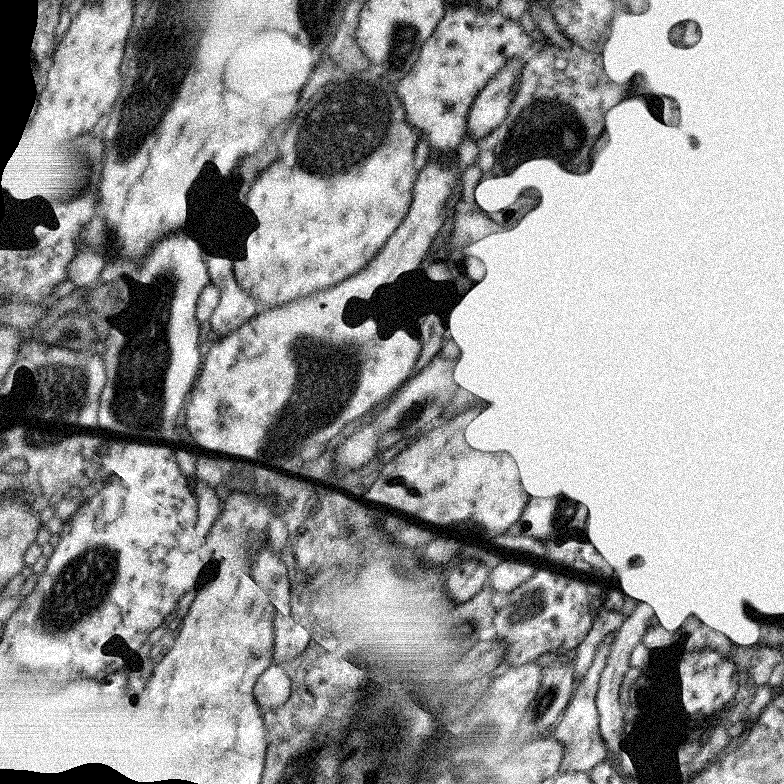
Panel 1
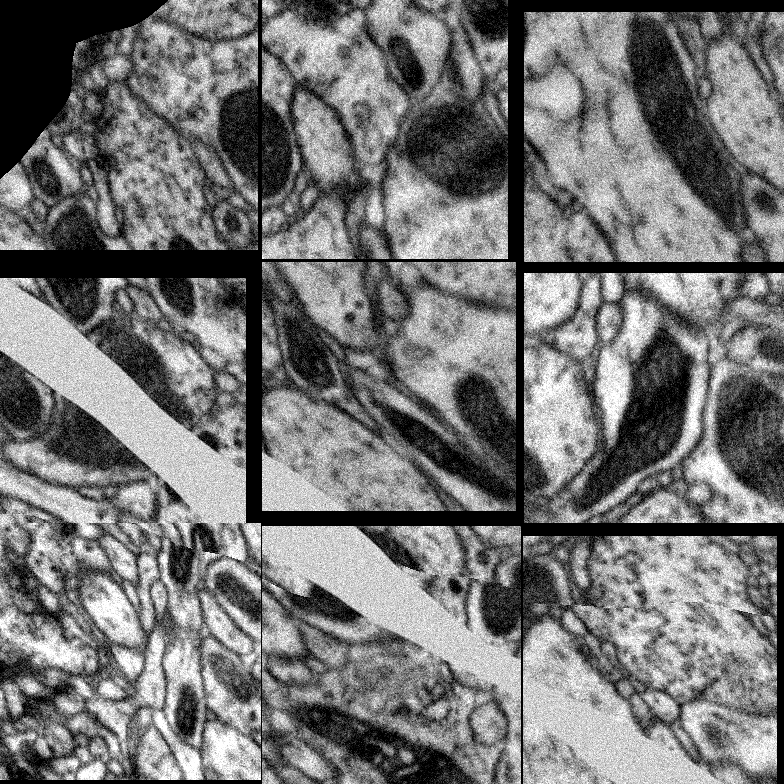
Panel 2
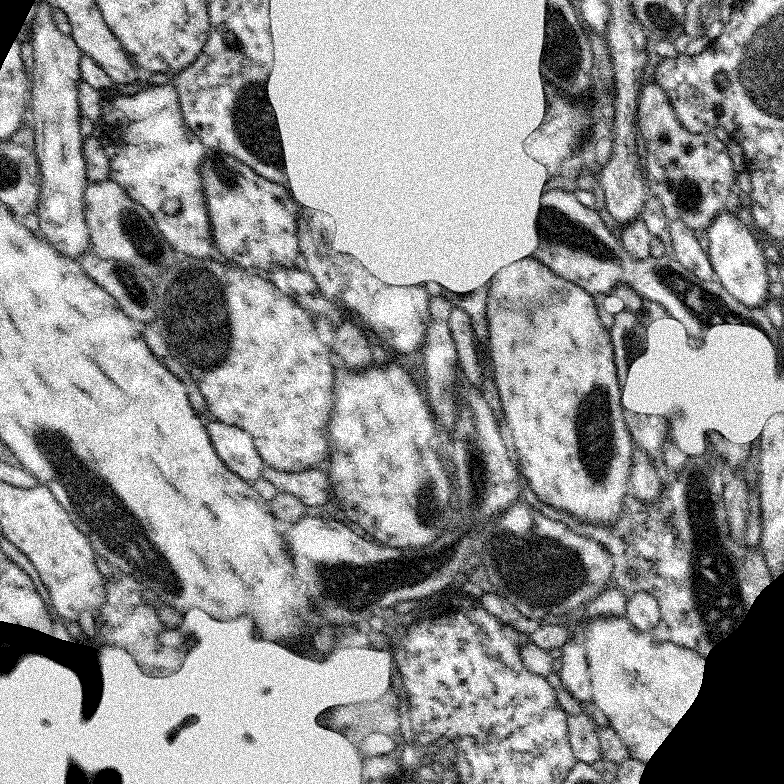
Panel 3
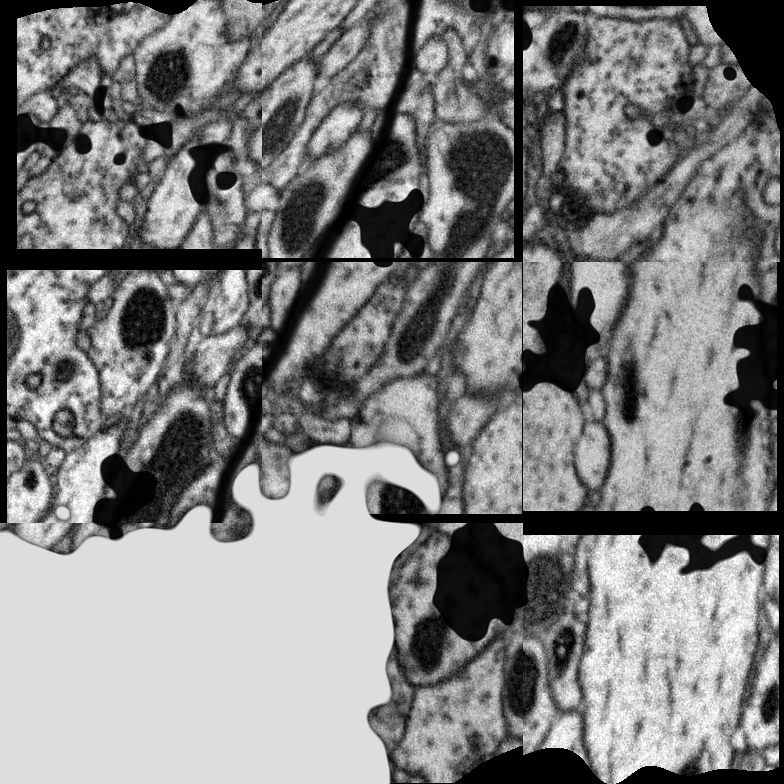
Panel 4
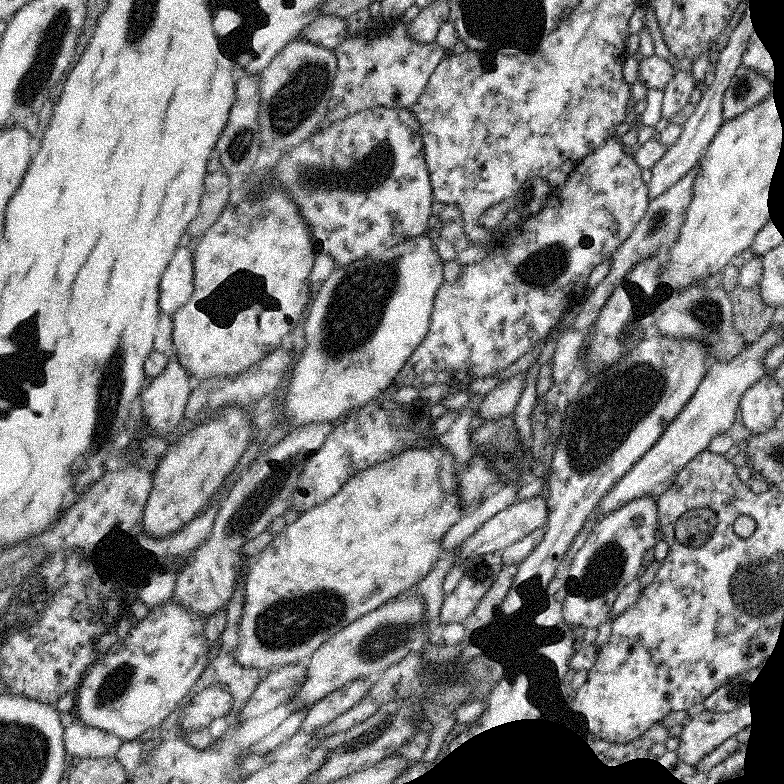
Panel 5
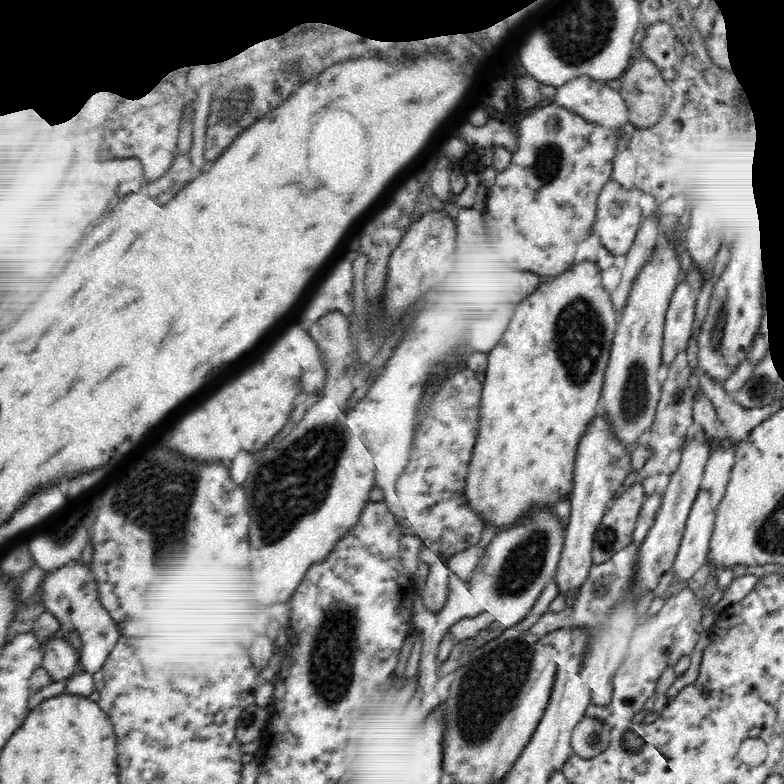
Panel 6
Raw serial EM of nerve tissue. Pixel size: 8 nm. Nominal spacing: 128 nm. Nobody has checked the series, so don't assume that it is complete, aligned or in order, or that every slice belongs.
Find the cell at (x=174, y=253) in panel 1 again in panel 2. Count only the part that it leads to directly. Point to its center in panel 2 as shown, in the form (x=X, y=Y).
(x=650, y=382)

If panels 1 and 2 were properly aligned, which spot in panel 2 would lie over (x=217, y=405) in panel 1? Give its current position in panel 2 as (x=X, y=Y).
(x=577, y=428)

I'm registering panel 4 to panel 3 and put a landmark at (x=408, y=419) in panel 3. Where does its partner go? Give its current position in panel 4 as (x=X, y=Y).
(x=459, y=355)

